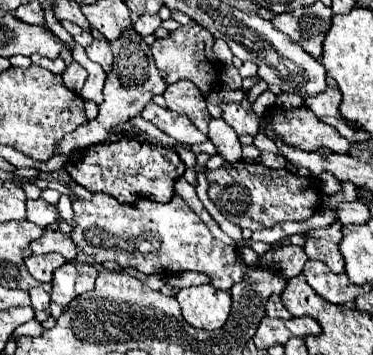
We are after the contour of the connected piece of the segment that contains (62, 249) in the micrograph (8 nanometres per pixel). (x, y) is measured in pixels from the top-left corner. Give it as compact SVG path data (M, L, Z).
M45 228L45 232L43 232L41 238L37 238L35 242L31 242L31 252L33 254L57 252L65 260L75 260L77 258L77 248L75 248L73 240L69 238L69 234L63 234L59 230L47 230L47 228Z

